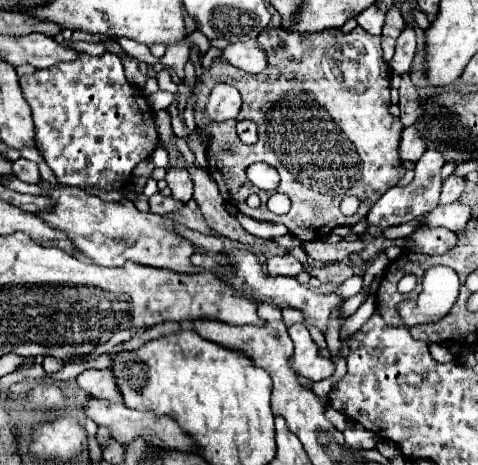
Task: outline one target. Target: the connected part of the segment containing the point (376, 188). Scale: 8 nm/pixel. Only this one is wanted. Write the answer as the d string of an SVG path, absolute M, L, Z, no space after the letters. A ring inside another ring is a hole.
M356 27L350 33L342 33L340 29L324 29L320 33L296 33L296 31L284 31L284 29L264 29L258 35L260 47L266 51L268 67L262 73L248 75L242 69L236 69L232 65L224 65L224 61L214 61L212 69L204 71L202 81L196 85L196 125L202 129L212 131L212 139L206 151L208 159L208 171L212 179L220 187L220 195L224 201L232 207L236 207L240 213L266 223L282 223L288 227L288 231L298 237L300 241L316 241L324 239L336 225L356 225L366 219L370 207L390 189L394 187L402 175L406 173L398 147L404 125L398 117L392 117L388 113L390 107L390 67L382 59L382 47L380 37L370 35L362 27ZM280 41L286 43L286 47L280 47ZM332 41L340 45L340 61L336 57L336 65L340 67L326 67L324 71L324 57L326 51L332 47ZM216 83L228 83L234 85L242 95L242 109L236 119L228 121L210 121L206 117L206 103L210 97L210 91ZM242 119L252 119L258 125L258 143L256 145L244 145L240 137L236 135L236 123ZM264 161L272 165L280 173L280 185L274 191L262 191L252 189L252 183L248 181L244 169L248 169L252 163ZM258 193L262 199L262 205L258 209L250 209L246 205L248 195ZM274 193L286 193L290 195L292 209L286 215L274 215L268 211L266 201ZM346 195L356 195L362 201L362 213L356 213L354 217L344 217L340 213L340 201Z

